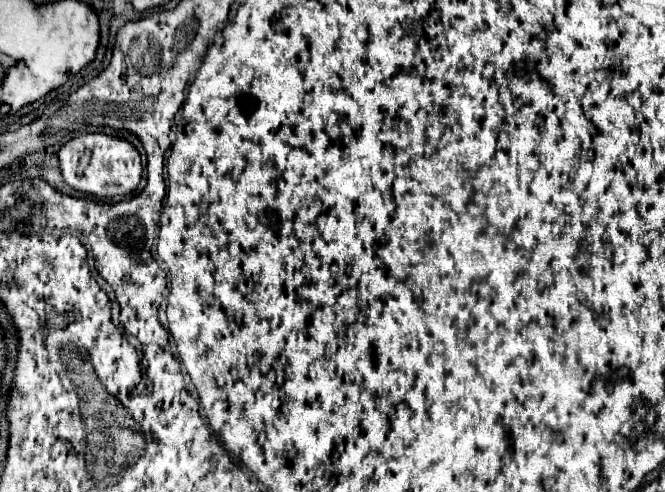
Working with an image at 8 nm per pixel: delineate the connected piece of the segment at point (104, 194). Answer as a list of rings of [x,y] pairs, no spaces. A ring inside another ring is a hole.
[[[78,134],[68,144],[60,148],[58,154],[60,168],[64,180],[80,192],[94,194],[100,198],[112,198],[112,196],[126,196],[132,190],[136,190],[140,178],[142,178],[142,158],[140,152],[120,136],[110,134]]]

